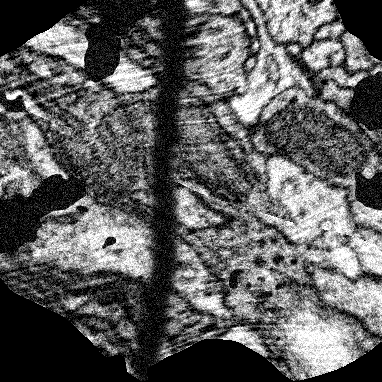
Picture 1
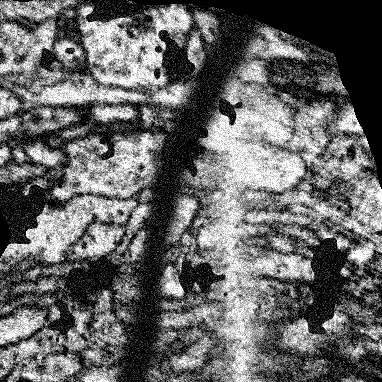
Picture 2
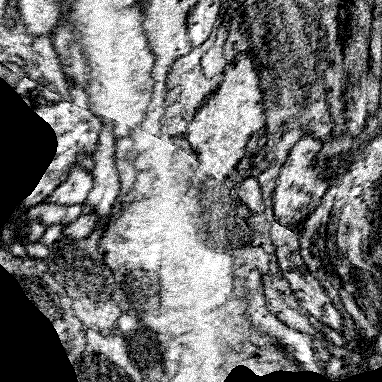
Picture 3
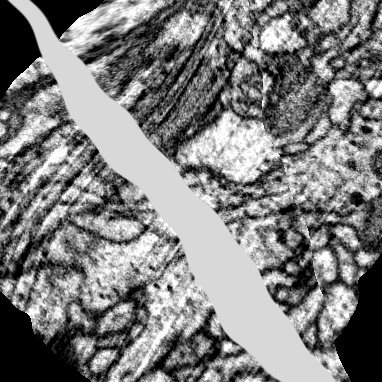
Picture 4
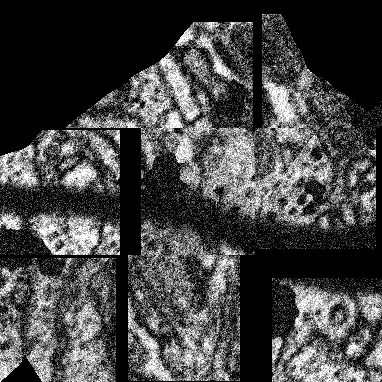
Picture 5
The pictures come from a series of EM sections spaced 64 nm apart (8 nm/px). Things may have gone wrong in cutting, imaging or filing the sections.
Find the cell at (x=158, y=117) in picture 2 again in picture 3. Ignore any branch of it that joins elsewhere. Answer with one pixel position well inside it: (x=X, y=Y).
(x=125, y=146)

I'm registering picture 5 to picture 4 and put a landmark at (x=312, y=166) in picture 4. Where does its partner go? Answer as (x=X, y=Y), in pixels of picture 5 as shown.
(x=278, y=203)

